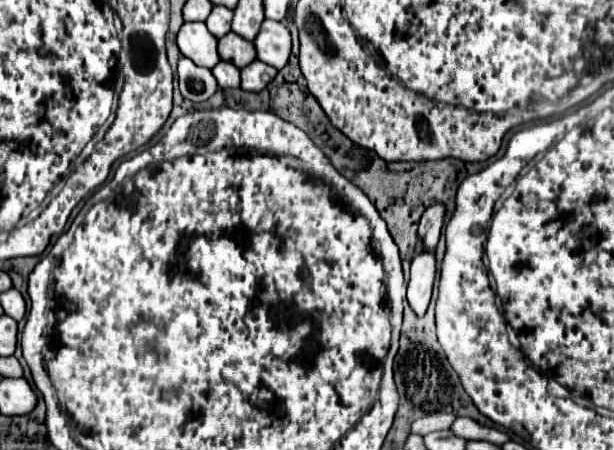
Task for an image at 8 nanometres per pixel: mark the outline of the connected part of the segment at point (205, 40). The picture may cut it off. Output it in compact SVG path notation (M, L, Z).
M183 23L177 33L177 45L195 65L213 69L217 65L217 39L207 31L205 23Z

